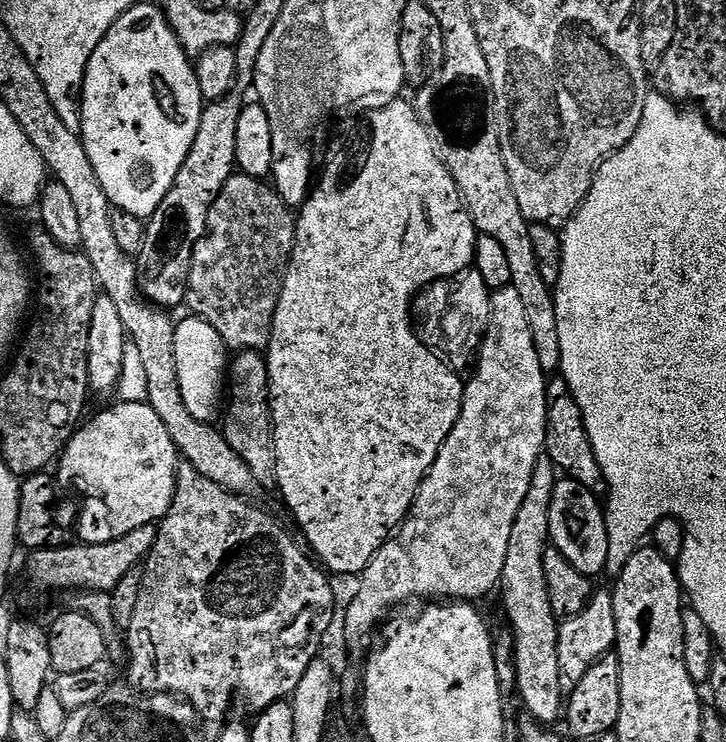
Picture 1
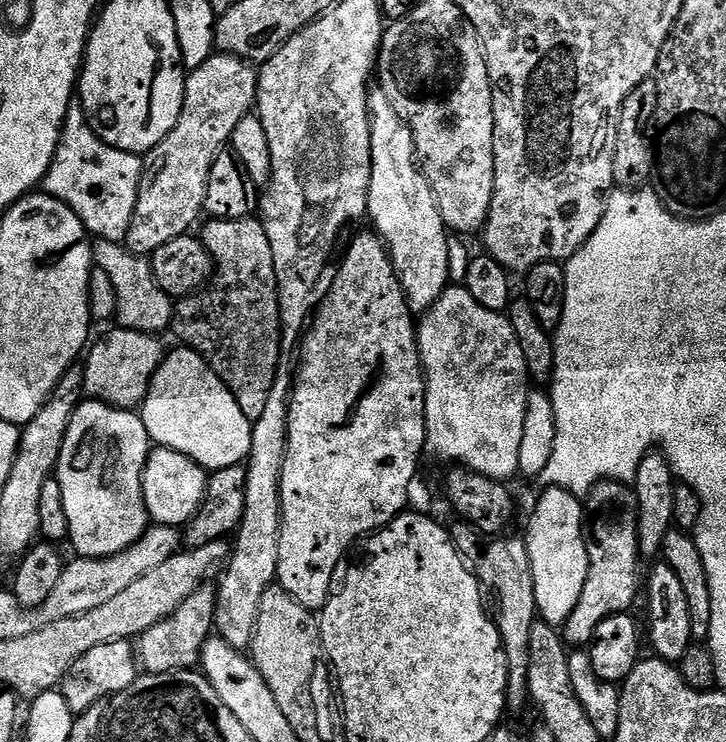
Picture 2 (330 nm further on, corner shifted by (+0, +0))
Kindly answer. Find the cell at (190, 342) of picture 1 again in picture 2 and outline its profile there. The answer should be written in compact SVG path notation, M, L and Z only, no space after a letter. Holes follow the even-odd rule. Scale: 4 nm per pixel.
M187 346L177 347L177 352L169 351L163 364L157 368L148 394L142 405L144 425L148 431L149 441L153 445L178 450L178 454L186 454L193 462L200 464L209 473L221 472L235 464L243 465L250 454L253 421L242 414L238 402L234 402L234 394L210 370L197 352Z

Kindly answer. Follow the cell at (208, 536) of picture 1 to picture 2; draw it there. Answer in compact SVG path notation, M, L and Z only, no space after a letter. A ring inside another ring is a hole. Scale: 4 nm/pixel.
M201 585L172 616L168 616L139 637L138 660L149 675L187 671L201 661L200 652L215 627L216 591L209 586Z

